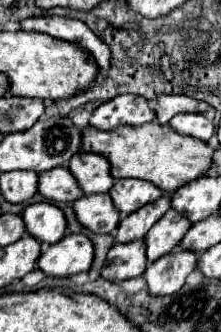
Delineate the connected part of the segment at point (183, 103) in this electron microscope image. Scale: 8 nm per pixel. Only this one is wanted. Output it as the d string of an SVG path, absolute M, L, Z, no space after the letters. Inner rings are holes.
M159 95L155 101L155 113L159 123L169 123L171 117L179 113L197 113L199 111L199 101L183 95Z

